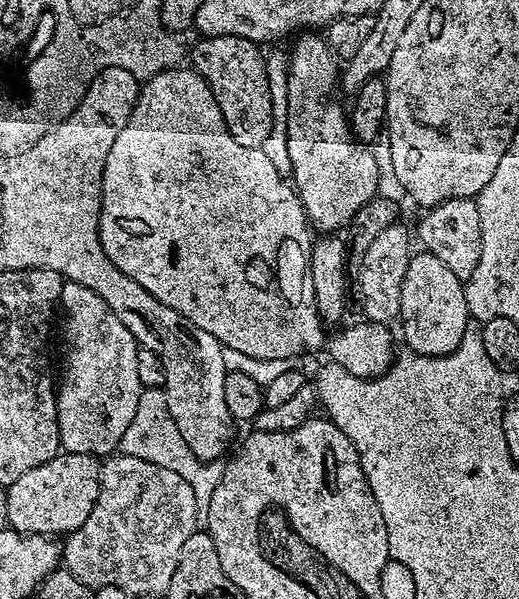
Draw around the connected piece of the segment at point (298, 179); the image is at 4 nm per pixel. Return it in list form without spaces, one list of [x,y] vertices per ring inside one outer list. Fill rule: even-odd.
[[[302,34],[298,38],[294,49],[288,52],[288,158],[292,158],[292,183],[311,225],[319,233],[334,234],[349,225],[364,202],[379,195],[378,160],[367,145],[355,140],[354,133],[350,131],[347,109],[330,100],[334,96],[334,88],[336,92],[340,84],[340,64],[334,51],[326,44],[325,35]]]

